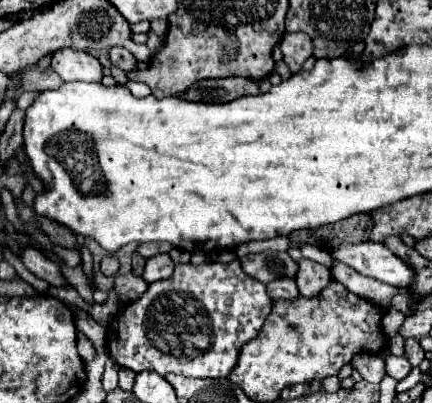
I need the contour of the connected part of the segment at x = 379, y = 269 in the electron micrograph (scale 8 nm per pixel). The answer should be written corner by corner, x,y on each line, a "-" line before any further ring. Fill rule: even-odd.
361,242
361,244
339,244
331,248
331,258
351,266
363,276
381,280
395,288
407,288
411,284
411,268
399,260
385,244

